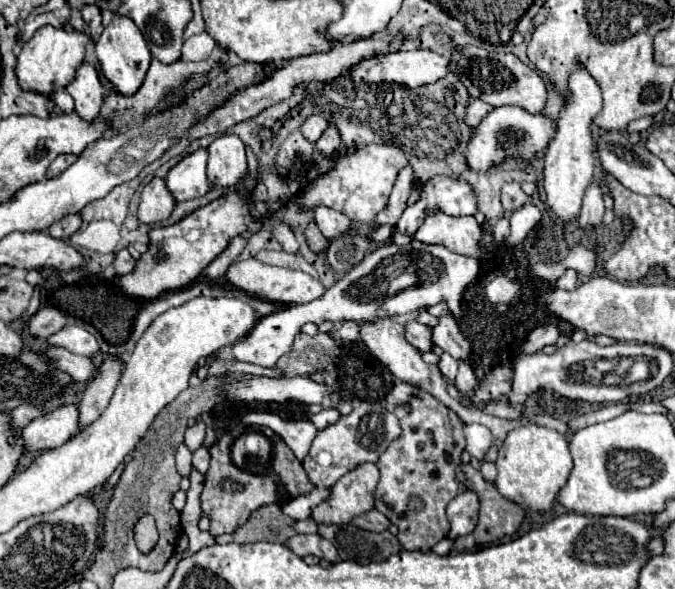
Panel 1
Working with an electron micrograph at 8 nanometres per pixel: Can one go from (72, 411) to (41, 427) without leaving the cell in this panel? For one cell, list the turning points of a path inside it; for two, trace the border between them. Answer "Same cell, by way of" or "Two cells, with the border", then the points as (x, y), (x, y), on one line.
Same cell, by way of (52, 426)

